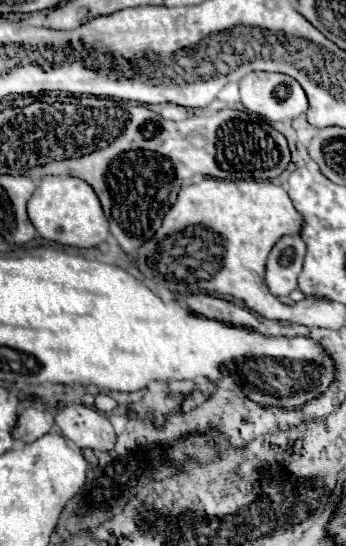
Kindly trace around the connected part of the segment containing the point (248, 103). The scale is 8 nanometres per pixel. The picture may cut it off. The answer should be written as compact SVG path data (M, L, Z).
M250 72L240 80L240 96L246 110L260 114L264 120L286 120L286 118L298 118L308 110L308 98L302 90L302 86L286 74L276 72Z

